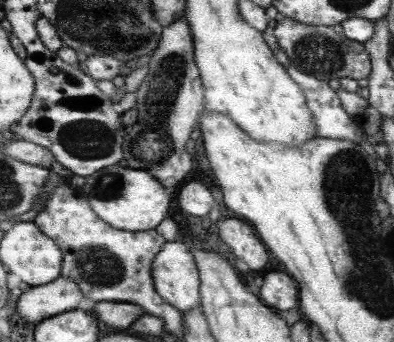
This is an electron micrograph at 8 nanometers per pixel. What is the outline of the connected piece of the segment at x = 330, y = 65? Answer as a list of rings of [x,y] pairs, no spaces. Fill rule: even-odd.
[[[280,17],[276,19],[272,34],[289,58],[289,65],[315,79],[325,82],[333,79],[339,80],[341,77],[360,80],[371,74],[371,56],[364,48],[364,44],[333,32],[330,26],[310,26],[294,19]]]

